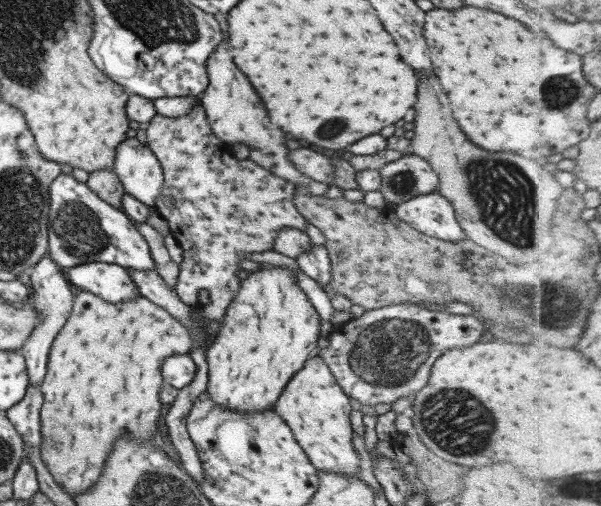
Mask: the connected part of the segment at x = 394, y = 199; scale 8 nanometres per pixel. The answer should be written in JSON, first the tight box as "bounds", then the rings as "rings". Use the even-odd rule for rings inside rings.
{"bounds":[378,154,438,204],"rings":[[[405,154],[378,171],[381,175],[380,191],[385,199],[395,204],[438,190],[437,173],[424,158],[417,155]]]}

